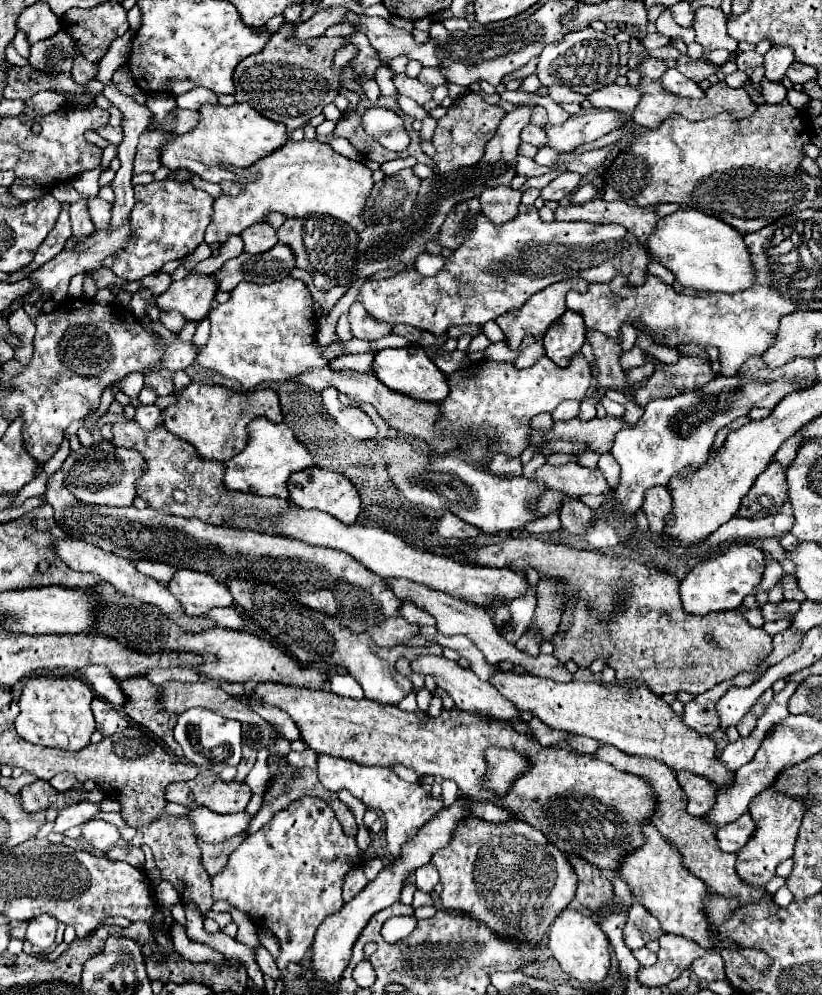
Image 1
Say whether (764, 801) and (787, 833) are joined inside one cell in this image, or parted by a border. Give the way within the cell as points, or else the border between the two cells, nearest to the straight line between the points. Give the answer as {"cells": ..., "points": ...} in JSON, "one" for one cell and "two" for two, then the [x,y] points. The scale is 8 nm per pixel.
{"cells":"one","points":[[772,818],[786,834]]}

